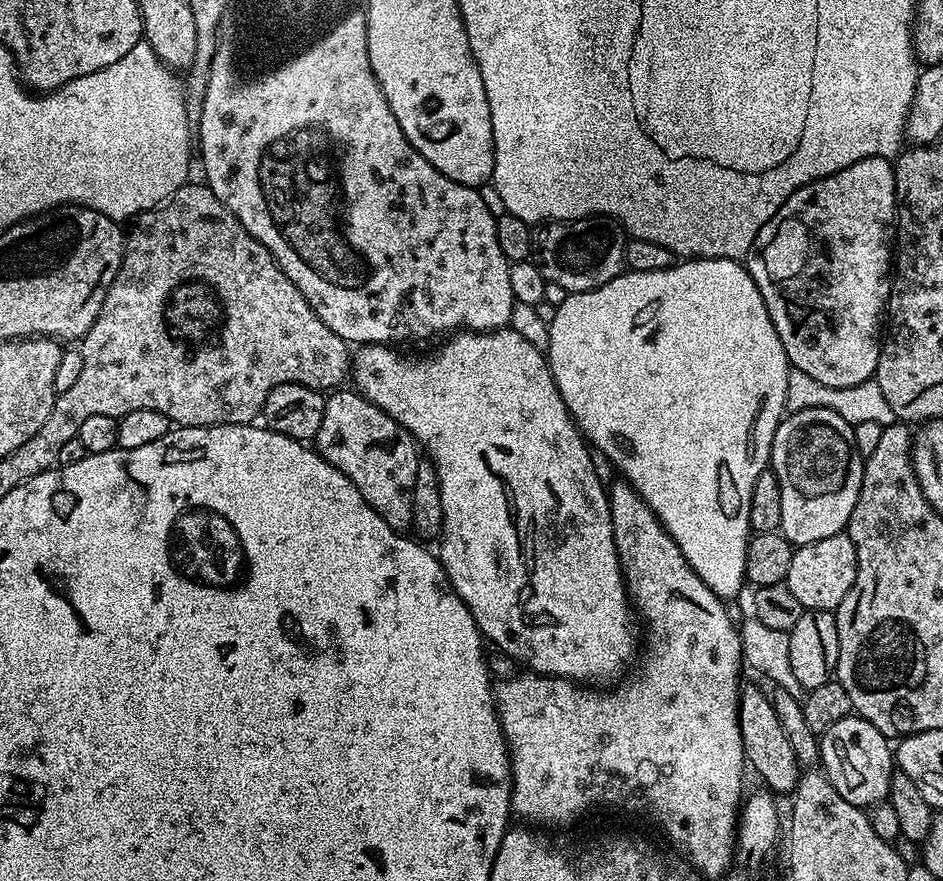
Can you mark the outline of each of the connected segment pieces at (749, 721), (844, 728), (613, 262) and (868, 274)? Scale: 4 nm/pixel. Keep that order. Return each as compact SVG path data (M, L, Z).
M741 687L740 690L740 729L744 739L745 761L765 780L773 793L795 793L796 784L802 775L800 759L794 754L786 739L786 730L782 730L782 722L778 722L778 714L772 705L772 697L760 688Z
M849 714L834 722L834 726L819 737L819 742L822 771L846 802L868 810L874 804L887 801L894 771L894 748L889 737L880 733L869 720Z
M589 218L587 220L557 220L548 222L538 232L538 265L547 282L558 282L573 292L595 292L598 286L611 284L613 278L625 271L624 245L626 233L617 220L607 218Z
M886 156L862 158L862 162L854 162L854 166L846 166L846 170L838 170L826 178L815 180L794 190L794 194L790 194L790 198L786 198L786 202L778 210L778 214L774 214L774 218L770 218L770 222L766 222L766 226L762 226L762 230L758 230L758 238L754 238L754 246L748 252L746 257L748 273L750 278L754 278L758 290L762 294L762 302L766 302L770 322L774 322L774 330L778 330L778 338L782 338L782 346L788 355L789 365L802 370L802 374L810 374L810 378L815 378L817 382L823 382L825 386L853 388L862 382L873 379L876 375L882 347L882 317L886 312L888 293L892 291L890 253L894 248L897 207L896 169L893 161Z

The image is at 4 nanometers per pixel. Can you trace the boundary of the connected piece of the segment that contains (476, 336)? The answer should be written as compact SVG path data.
M495 328L493 332L461 330L445 340L448 341L441 346L437 356L424 356L421 360L399 356L396 353L399 351L387 344L366 344L357 347L350 360L350 376L353 381L356 379L355 391L374 402L374 406L386 410L386 414L390 414L394 422L398 422L416 439L427 459L435 464L438 486L442 494L438 559L446 570L448 581L454 586L458 598L462 598L470 614L474 614L474 622L485 641L489 645L497 644L510 659L524 664L520 666L529 672L538 672L541 676L561 676L564 680L575 680L585 686L611 685L625 675L623 672L627 670L628 663L637 659L637 621L628 598L628 587L624 584L620 555L612 537L608 488L596 473L596 464L592 461L593 449L584 433L580 431L577 421L572 419L570 406L564 400L563 391L556 385L547 355L532 346L513 328Z

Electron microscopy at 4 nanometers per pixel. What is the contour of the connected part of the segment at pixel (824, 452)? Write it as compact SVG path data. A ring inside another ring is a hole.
M811 408L810 410L788 412L781 419L780 425L776 427L776 433L774 434L770 468L771 471L776 473L776 477L780 483L780 489L782 490L782 522L780 523L779 531L792 545L799 546L801 544L809 544L810 542L818 542L822 538L841 535L847 529L848 519L854 510L854 502L858 502L858 494L862 486L862 474L864 473L864 462L865 457L861 456L854 446L852 425L846 422L846 418L842 418L842 414L838 414L834 410L826 410L825 408Z

